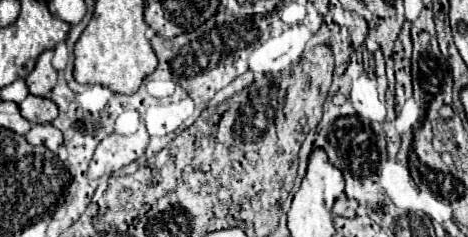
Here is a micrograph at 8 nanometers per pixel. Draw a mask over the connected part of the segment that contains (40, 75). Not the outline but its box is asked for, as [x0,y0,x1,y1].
[25,51,57,97]

